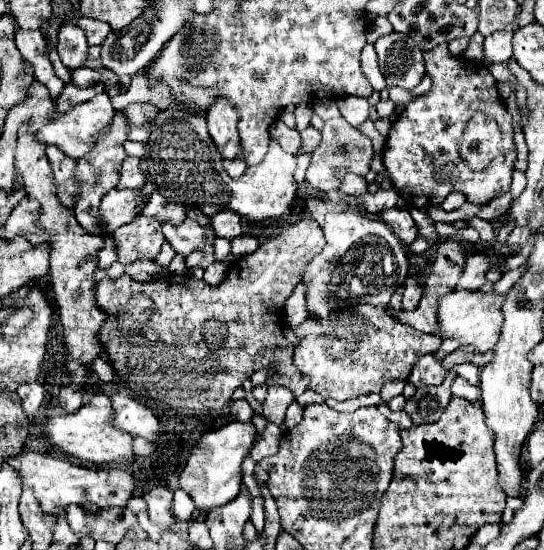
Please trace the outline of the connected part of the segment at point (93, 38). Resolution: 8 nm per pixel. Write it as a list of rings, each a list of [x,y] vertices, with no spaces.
[[[79,17],[75,25],[79,25],[85,31],[89,45],[101,45],[105,41],[105,37],[111,33],[111,27],[107,23],[95,21],[89,17]]]

